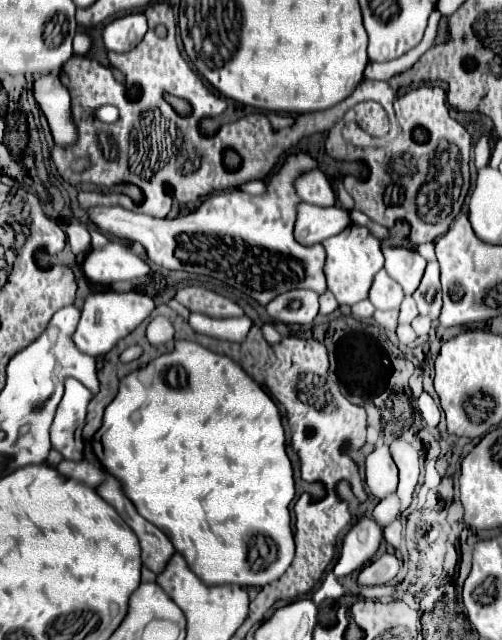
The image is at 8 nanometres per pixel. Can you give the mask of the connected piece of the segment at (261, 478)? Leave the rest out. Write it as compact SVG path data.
M177 341L177 349L153 359L149 365L133 371L119 383L119 393L113 403L105 409L103 427L99 429L95 443L95 455L101 465L119 479L125 495L135 503L137 511L155 527L159 527L173 543L177 553L181 553L189 569L207 585L225 585L235 583L241 587L263 587L271 581L277 581L295 559L295 539L291 529L291 511L289 505L295 499L295 479L293 465L285 451L285 429L281 415L273 399L255 383L233 359L217 355L195 341Z

